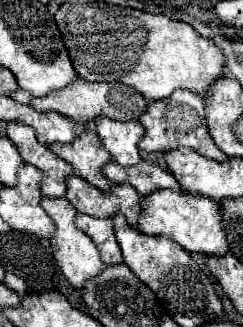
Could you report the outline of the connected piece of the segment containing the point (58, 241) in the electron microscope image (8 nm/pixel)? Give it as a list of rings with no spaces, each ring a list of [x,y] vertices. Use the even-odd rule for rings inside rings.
[[[44,197],[42,199],[42,207],[52,217],[52,221],[56,223],[56,233],[50,239],[50,243],[52,243],[52,253],[54,253],[54,259],[56,259],[58,267],[62,269],[64,277],[68,279],[68,283],[74,289],[84,289],[84,283],[88,279],[96,279],[98,273],[102,273],[104,267],[106,267],[102,263],[102,259],[100,259],[98,247],[94,245],[94,241],[84,231],[78,231],[78,227],[74,225],[74,217],[76,217],[78,211],[64,197],[62,199],[48,199],[48,197]]]

